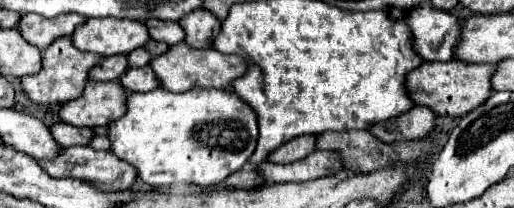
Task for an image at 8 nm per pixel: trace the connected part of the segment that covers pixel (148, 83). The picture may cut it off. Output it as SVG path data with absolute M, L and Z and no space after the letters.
M149 65L139 67L139 69L127 69L127 73L119 81L129 93L153 91L155 87L159 87L159 79L155 79L155 73Z

